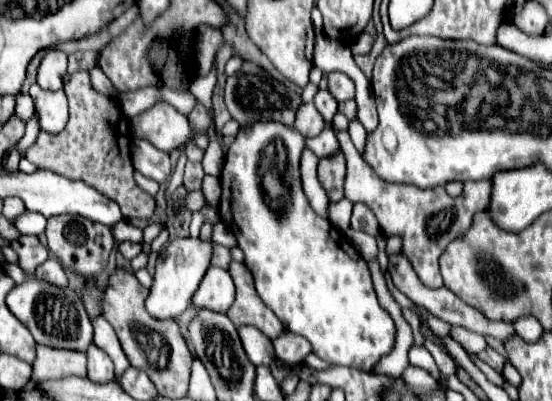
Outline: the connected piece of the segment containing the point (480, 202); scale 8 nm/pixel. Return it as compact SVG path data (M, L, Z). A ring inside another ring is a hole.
M336 131L338 141L342 145L342 153L348 161L348 173L344 183L344 197L352 203L364 203L372 209L380 223L380 231L384 237L400 237L402 239L402 253L412 263L420 281L430 287L442 287L442 275L438 269L438 259L454 239L462 237L474 219L474 213L484 211L488 207L488 193L490 193L490 179L484 181L468 181L464 183L464 191L460 197L450 197L444 187L434 189L418 189L414 185L398 185L386 183L372 169L362 161L358 155L348 131Z

